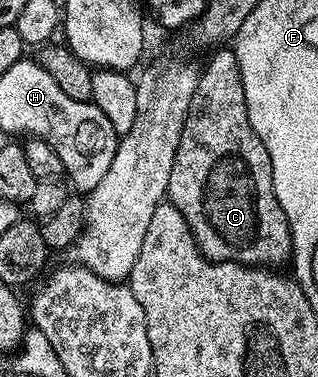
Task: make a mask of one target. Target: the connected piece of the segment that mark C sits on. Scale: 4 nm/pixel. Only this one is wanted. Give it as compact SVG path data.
M220 46L202 68L200 84L192 99L186 122L182 126L182 138L178 142L178 154L174 154L174 166L170 166L170 182L167 199L186 218L196 244L208 260L218 264L250 264L253 266L284 266L293 259L290 226L278 198L274 194L274 178L270 166L270 154L262 146L262 138L254 134L246 110L246 94L242 86L242 70L238 70L238 58L228 46Z

